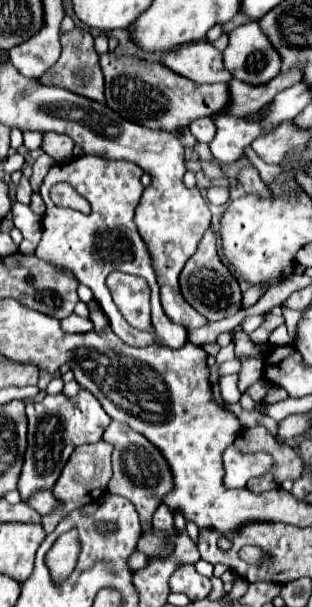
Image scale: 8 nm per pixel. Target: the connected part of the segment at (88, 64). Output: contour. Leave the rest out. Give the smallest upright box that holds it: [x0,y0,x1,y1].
[40,28,104,104]

